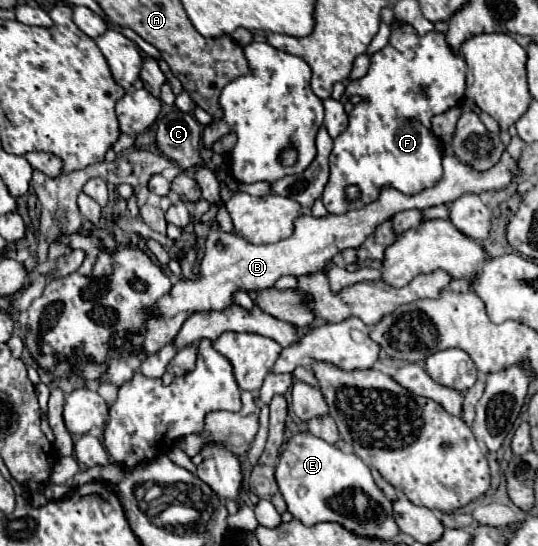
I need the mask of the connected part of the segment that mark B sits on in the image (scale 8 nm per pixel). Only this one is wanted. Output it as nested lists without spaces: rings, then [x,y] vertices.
[[[504,151],[502,159],[488,169],[488,173],[472,173],[466,165],[460,165],[456,157],[444,157],[444,177],[440,183],[436,183],[432,189],[424,189],[418,195],[404,195],[396,189],[384,189],[380,197],[362,209],[348,211],[344,215],[326,215],[322,219],[316,219],[312,215],[300,215],[294,221],[294,233],[286,239],[280,239],[276,243],[266,245],[248,245],[244,239],[236,233],[226,233],[220,229],[218,221],[210,221],[208,237],[206,237],[206,251],[200,261],[200,273],[198,279],[178,279],[172,289],[160,297],[152,309],[146,309],[148,317],[144,323],[144,331],[128,333],[126,337],[112,335],[110,345],[118,349],[122,355],[126,355],[124,345],[128,343],[132,349],[132,355],[138,353],[158,353],[166,343],[172,343],[176,333],[180,331],[180,325],[198,311],[224,311],[234,303],[234,295],[238,291],[246,293],[258,293],[264,289],[270,289],[282,275],[308,275],[322,271],[326,263],[340,251],[348,247],[360,247],[374,229],[390,219],[398,211],[406,209],[428,209],[442,203],[452,203],[456,197],[464,193],[480,193],[486,189],[504,189],[510,185],[512,175],[516,171],[516,163],[510,159],[508,151]]]

